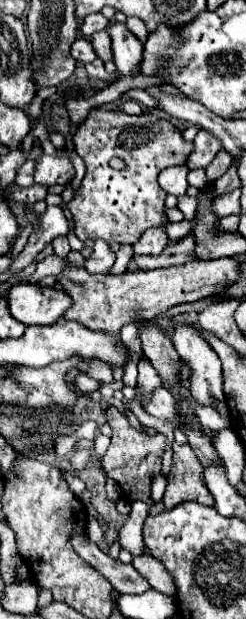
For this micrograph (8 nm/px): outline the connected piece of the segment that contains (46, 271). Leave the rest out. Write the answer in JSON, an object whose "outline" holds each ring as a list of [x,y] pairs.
{"outline":[[[48,255],[46,259],[42,259],[42,261],[36,265],[36,271],[34,271],[30,283],[38,283],[38,281],[40,281],[42,277],[46,277],[46,275],[54,275],[54,277],[56,277],[62,269],[64,269],[64,259],[56,257],[56,255]]]}

